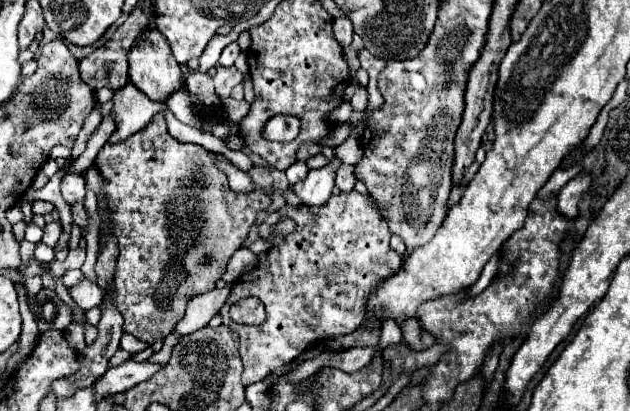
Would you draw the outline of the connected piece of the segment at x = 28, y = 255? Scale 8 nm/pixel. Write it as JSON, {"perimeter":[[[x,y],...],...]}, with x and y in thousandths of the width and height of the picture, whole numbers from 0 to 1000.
{"perimeter":[[[35,582],[35,586],[32,586],[32,623],[33,623],[33,645],[44,645],[48,640],[48,635],[52,630],[54,623],[54,603],[56,603],[56,594],[48,591],[46,586]]]}

